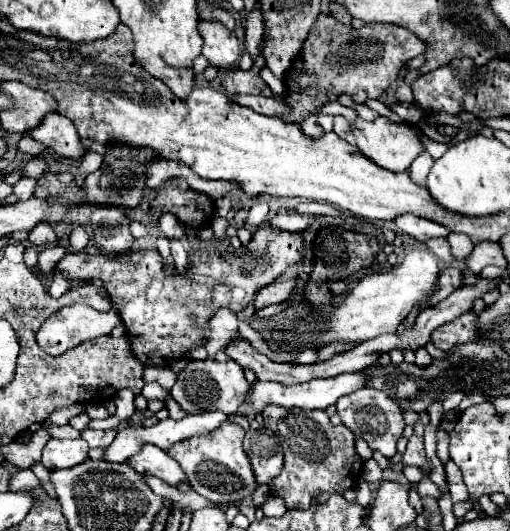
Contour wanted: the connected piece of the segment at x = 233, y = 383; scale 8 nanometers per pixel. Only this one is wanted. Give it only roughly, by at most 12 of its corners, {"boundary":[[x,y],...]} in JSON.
{"boundary":[[224,350],[190,360],[170,394],[188,414],[234,414],[250,384]]}

